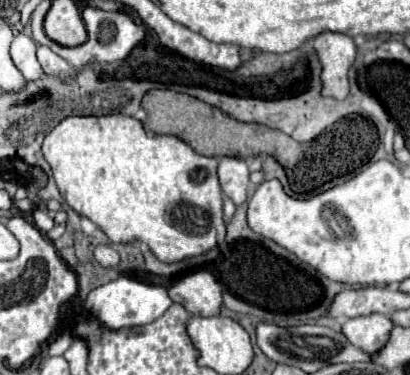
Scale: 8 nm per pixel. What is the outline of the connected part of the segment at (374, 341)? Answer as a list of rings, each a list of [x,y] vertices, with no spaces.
[[[365,315],[349,319],[343,325],[343,335],[359,349],[367,353],[379,353],[389,341],[393,321],[387,315]]]

